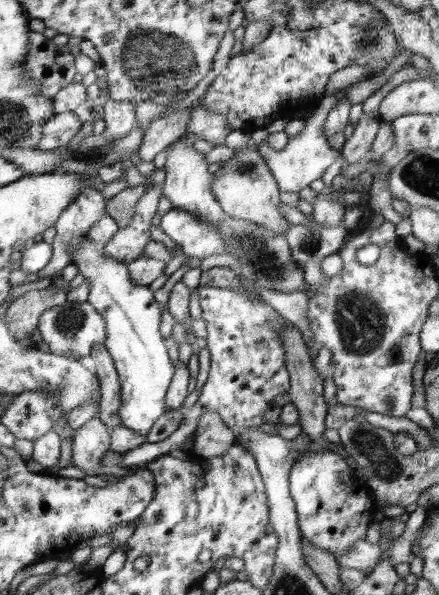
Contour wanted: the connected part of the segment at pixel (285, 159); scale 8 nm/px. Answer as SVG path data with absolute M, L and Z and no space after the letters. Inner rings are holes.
M329 95L329 97L321 98L317 105L310 106L311 116L309 119L305 119L303 130L299 134L290 137L285 148L279 151L272 148L263 149L266 165L269 167L271 174L277 179L278 186L282 187L283 192L299 193L302 189L310 187L311 182L322 179L325 171L335 161L341 162L343 166L341 167L341 174L347 179L353 178L357 180L362 172L366 172L369 169L366 157L360 159L360 161L350 163L346 161L346 158L339 150L331 148L331 145L327 142L327 136L323 132L323 125L325 125L327 113L329 113L335 102L337 102L337 97Z

